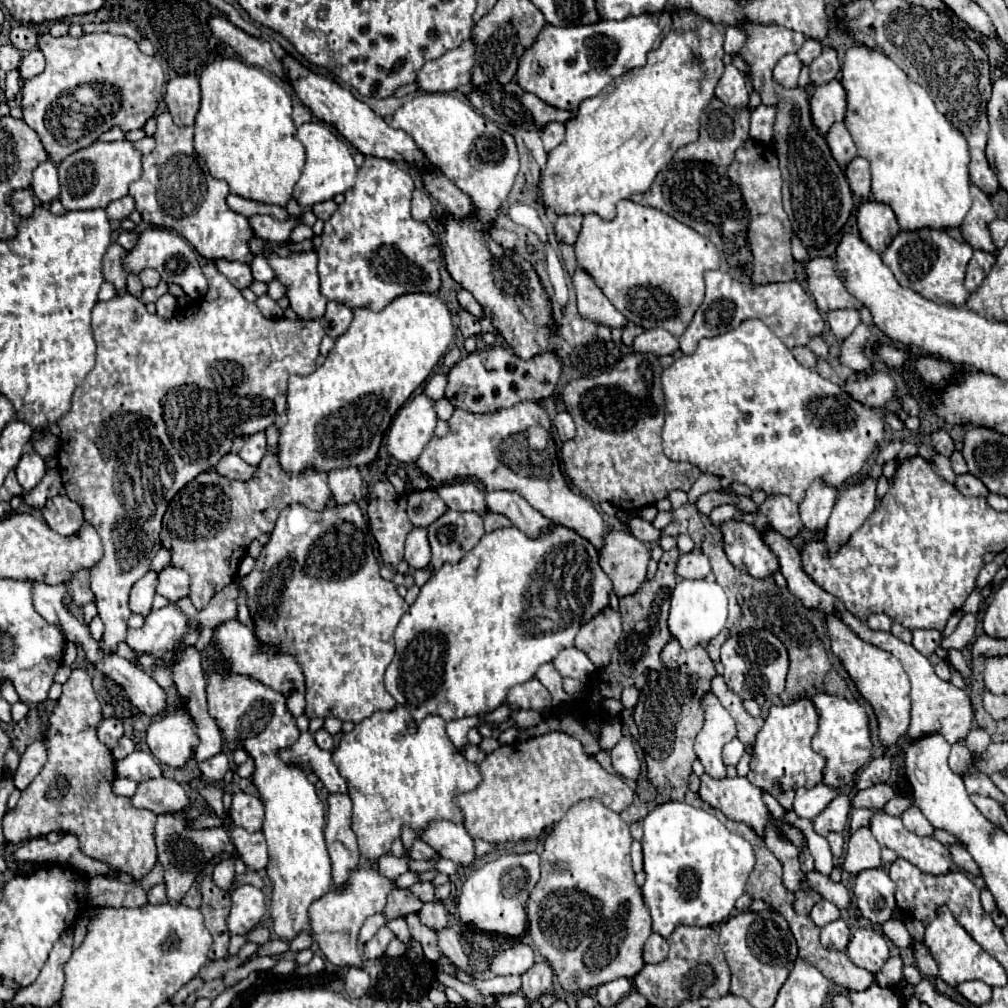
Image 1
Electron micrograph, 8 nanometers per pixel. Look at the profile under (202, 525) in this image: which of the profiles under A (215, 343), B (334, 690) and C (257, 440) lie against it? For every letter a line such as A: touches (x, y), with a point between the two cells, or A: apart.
A: touches (172, 498)
B: touches (299, 504)
C: touches (261, 457)

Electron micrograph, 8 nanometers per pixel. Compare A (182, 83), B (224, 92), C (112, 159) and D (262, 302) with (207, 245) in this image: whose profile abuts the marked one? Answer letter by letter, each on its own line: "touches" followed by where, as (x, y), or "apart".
A: touches (173, 119)
B: touches (216, 178)
C: touches (139, 177)
D: apart

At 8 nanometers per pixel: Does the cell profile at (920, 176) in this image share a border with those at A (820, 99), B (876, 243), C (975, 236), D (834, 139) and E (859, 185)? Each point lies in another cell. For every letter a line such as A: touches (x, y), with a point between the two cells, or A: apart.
A: touches (847, 99)
B: touches (891, 210)
C: touches (969, 207)
D: touches (852, 138)
E: touches (870, 173)

